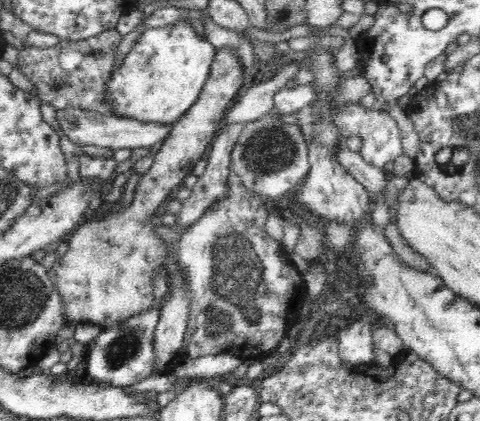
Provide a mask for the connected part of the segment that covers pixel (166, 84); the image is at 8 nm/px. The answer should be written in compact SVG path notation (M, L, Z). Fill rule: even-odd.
M177 21L175 24L168 24L161 28L144 30L134 41L122 65L111 74L105 94L113 98L113 110L110 108L109 111L142 122L163 122L173 126L174 122L198 100L208 80L215 52L215 46L204 36L199 35L188 21Z

